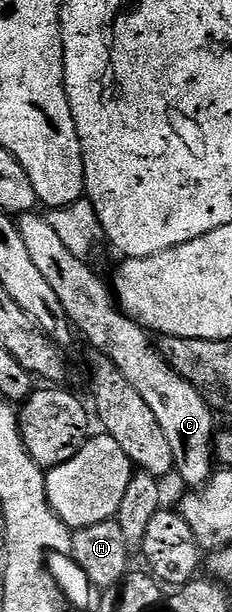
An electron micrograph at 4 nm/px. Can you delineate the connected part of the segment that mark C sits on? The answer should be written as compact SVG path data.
M27 214L16 220L20 238L24 238L24 246L32 262L40 269L40 274L44 274L45 281L60 298L67 318L79 333L82 331L83 338L90 343L89 347L105 354L124 378L136 386L152 414L156 414L156 422L160 422L172 446L174 467L187 484L185 487L190 490L203 488L216 471L216 427L214 412L206 405L207 397L162 357L156 344L150 341L153 340L151 333L122 311L111 285L107 281L105 284L86 265L89 263L83 257L72 254L72 250L64 246L45 215L38 215Z

